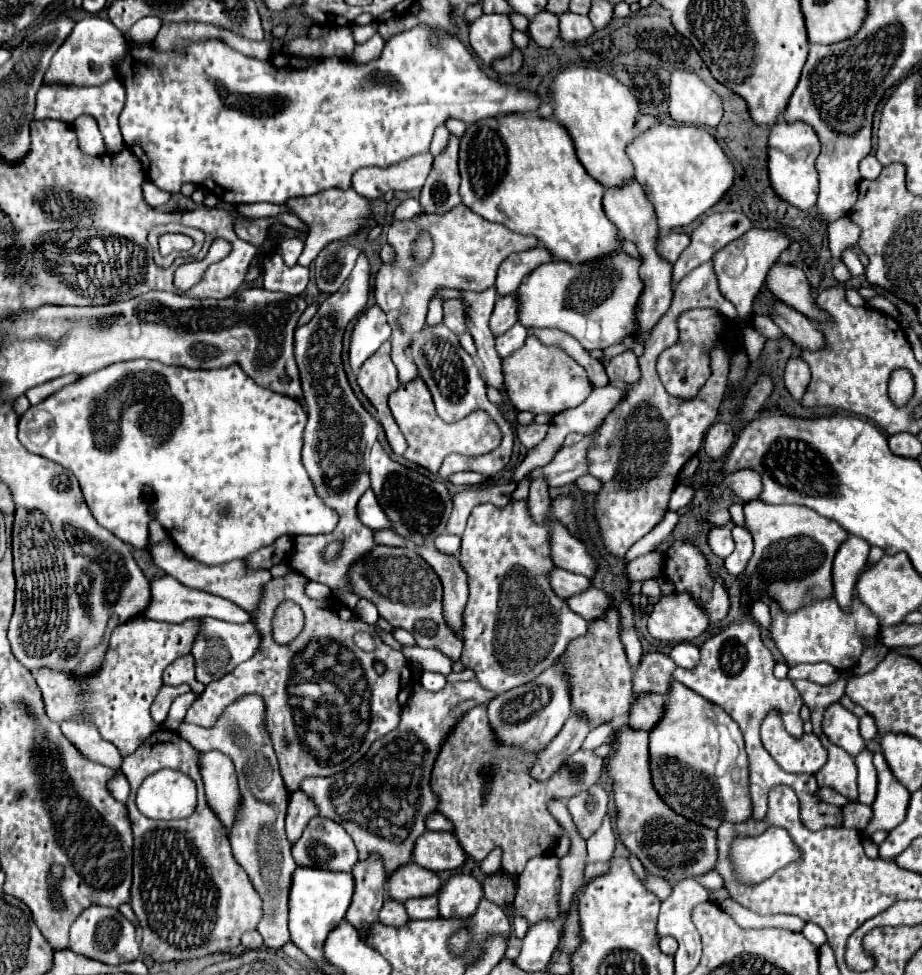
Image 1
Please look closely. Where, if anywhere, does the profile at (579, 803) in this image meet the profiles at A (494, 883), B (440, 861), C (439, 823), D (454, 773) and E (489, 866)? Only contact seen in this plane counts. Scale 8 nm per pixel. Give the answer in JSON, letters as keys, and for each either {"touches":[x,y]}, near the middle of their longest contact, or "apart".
{"A":"apart","B":"apart","C":"apart","D":{"touches":[583,790]},"E":"apart"}

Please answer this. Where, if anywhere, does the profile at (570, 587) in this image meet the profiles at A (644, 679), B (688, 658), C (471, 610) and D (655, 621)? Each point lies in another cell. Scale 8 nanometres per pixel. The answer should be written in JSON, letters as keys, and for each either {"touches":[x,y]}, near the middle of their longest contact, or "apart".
{"A":"apart","B":"apart","C":{"touches":[551,586]},"D":"apart"}

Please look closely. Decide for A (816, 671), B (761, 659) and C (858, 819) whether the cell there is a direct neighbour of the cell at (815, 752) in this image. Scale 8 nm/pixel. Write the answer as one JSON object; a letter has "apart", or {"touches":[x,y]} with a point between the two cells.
{"A":"apart","B":{"touches":[789,734]},"C":"apart"}

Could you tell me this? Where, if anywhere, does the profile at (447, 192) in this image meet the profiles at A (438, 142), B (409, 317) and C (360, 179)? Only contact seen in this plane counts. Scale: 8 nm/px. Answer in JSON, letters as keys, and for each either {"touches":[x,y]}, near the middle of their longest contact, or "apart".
{"A":{"touches":[445,148]},"B":{"touches":[443,213]},"C":{"touches":[428,173]}}

